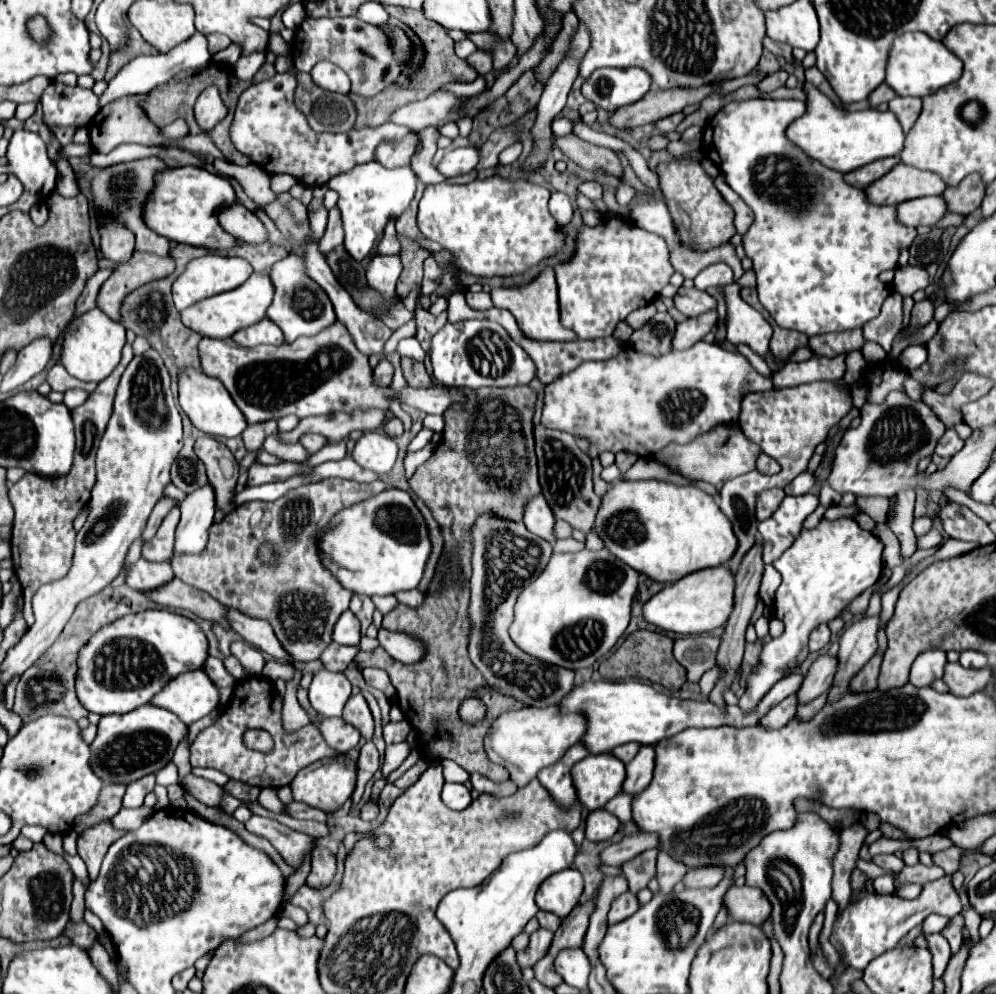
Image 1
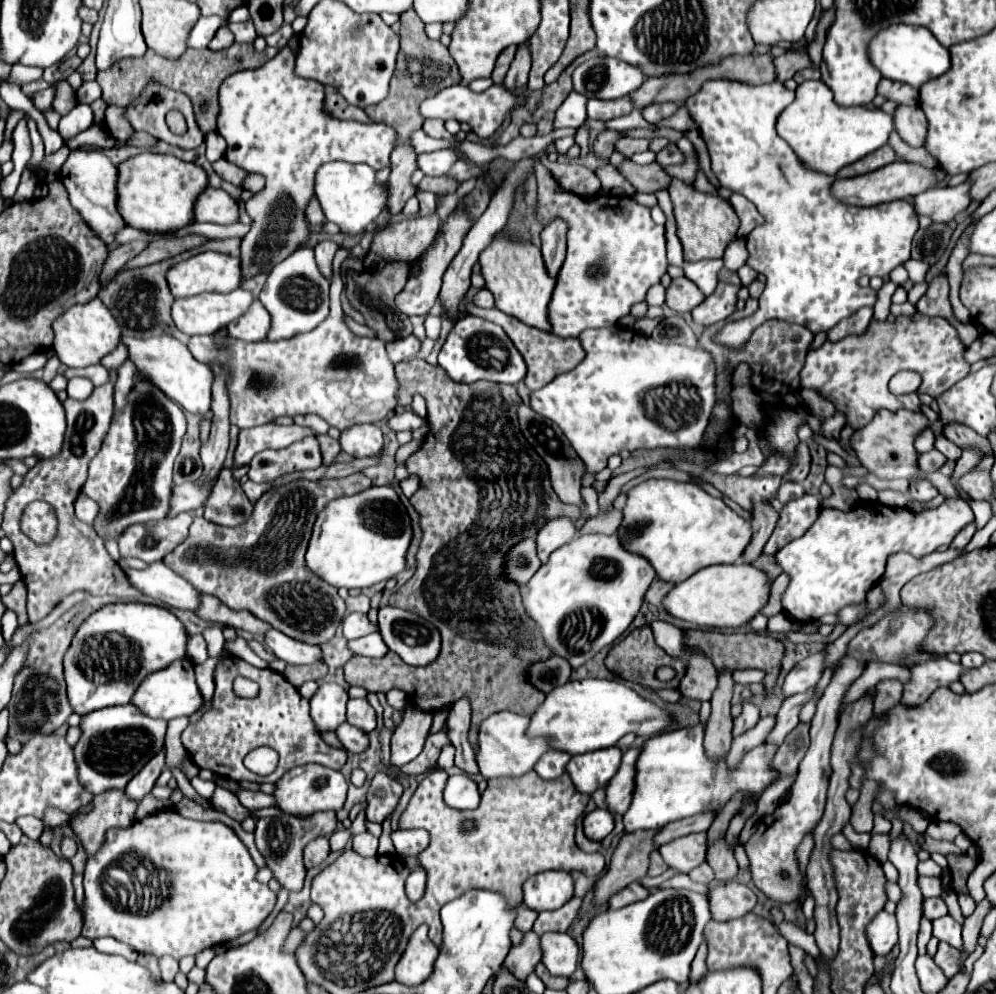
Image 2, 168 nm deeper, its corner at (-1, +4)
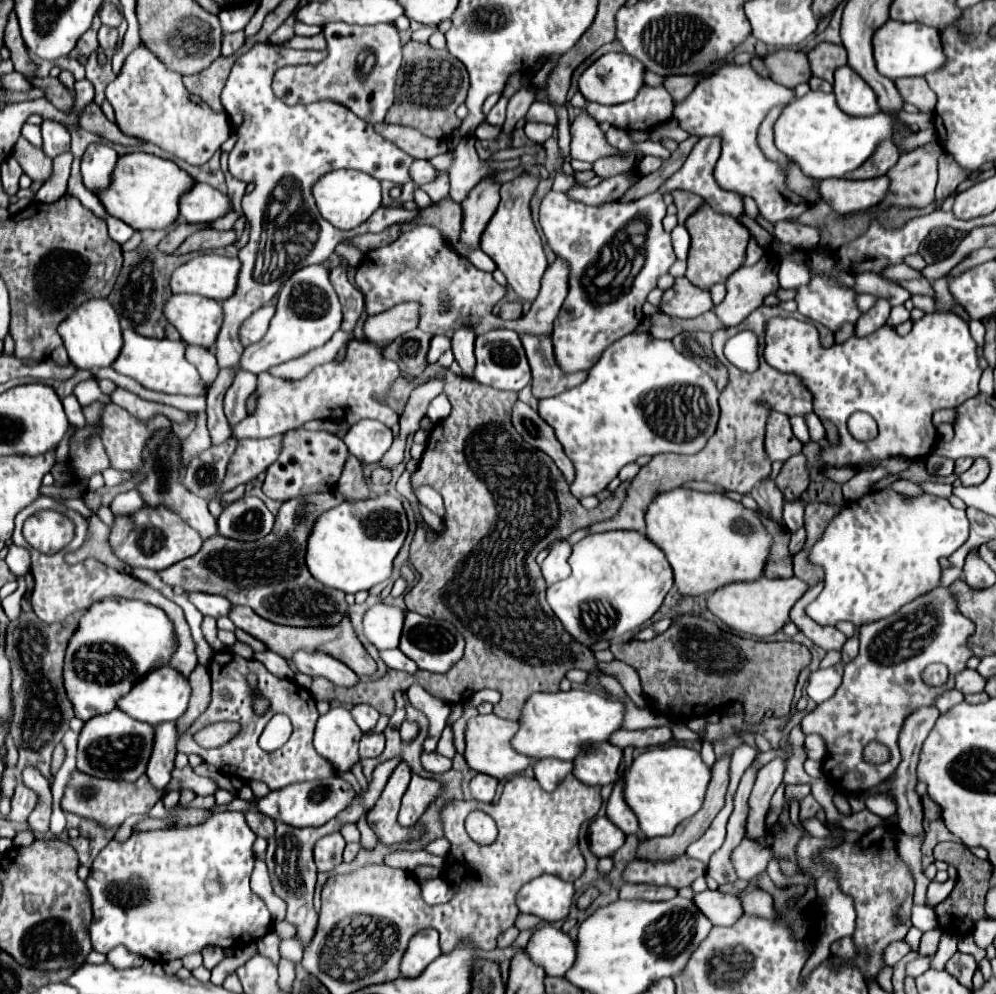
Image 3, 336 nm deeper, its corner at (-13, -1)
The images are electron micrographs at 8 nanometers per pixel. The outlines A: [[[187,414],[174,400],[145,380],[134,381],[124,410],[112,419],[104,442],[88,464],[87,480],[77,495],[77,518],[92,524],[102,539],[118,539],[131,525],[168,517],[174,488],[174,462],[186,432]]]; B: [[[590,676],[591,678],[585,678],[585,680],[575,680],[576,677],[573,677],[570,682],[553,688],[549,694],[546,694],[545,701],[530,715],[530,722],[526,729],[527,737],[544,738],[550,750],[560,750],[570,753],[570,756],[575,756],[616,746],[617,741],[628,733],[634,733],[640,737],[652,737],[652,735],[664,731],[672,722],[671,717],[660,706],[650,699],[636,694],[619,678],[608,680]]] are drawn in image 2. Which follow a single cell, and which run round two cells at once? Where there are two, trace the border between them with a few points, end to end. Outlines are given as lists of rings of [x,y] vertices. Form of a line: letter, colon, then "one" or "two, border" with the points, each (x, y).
A: two, border (82, 493), (88, 495), (98, 505), (99, 509), (92, 523)
B: one

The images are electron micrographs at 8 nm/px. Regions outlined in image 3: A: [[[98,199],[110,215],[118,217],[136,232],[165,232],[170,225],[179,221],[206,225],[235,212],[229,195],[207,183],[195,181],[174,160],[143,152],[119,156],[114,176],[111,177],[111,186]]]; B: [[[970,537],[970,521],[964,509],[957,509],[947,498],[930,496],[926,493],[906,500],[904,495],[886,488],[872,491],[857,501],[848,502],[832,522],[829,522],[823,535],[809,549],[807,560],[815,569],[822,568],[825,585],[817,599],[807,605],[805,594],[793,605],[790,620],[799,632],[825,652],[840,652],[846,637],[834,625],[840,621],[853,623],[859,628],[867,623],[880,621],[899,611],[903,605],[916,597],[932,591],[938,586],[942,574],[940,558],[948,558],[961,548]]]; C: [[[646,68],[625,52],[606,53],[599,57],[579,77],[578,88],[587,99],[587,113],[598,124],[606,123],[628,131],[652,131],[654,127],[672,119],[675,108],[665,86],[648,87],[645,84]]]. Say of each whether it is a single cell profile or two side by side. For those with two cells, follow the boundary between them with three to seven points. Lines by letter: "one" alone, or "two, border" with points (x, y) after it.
A: two, border (198, 182), (178, 202), (180, 220)
B: two, border (806, 604), (804, 612), (812, 620), (819, 624), (833, 626)
C: two, border (646, 84), (633, 98), (624, 102), (615, 104), (588, 102)

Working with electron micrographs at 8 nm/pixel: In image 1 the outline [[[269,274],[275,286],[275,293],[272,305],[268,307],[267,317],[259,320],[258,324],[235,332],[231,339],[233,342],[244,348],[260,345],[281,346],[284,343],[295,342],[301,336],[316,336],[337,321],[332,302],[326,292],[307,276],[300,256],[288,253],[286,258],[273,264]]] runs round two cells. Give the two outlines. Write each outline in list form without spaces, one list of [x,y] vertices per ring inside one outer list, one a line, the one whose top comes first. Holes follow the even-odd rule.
[[[288,253],[286,258],[273,264],[269,274],[275,286],[275,293],[272,305],[268,307],[267,317],[282,329],[286,343],[295,342],[301,336],[316,336],[337,321],[332,302],[326,292],[307,276],[300,256]]]
[[[268,317],[259,320],[258,324],[238,330],[231,340],[244,348],[254,348],[260,345],[281,346],[286,343],[282,329]]]

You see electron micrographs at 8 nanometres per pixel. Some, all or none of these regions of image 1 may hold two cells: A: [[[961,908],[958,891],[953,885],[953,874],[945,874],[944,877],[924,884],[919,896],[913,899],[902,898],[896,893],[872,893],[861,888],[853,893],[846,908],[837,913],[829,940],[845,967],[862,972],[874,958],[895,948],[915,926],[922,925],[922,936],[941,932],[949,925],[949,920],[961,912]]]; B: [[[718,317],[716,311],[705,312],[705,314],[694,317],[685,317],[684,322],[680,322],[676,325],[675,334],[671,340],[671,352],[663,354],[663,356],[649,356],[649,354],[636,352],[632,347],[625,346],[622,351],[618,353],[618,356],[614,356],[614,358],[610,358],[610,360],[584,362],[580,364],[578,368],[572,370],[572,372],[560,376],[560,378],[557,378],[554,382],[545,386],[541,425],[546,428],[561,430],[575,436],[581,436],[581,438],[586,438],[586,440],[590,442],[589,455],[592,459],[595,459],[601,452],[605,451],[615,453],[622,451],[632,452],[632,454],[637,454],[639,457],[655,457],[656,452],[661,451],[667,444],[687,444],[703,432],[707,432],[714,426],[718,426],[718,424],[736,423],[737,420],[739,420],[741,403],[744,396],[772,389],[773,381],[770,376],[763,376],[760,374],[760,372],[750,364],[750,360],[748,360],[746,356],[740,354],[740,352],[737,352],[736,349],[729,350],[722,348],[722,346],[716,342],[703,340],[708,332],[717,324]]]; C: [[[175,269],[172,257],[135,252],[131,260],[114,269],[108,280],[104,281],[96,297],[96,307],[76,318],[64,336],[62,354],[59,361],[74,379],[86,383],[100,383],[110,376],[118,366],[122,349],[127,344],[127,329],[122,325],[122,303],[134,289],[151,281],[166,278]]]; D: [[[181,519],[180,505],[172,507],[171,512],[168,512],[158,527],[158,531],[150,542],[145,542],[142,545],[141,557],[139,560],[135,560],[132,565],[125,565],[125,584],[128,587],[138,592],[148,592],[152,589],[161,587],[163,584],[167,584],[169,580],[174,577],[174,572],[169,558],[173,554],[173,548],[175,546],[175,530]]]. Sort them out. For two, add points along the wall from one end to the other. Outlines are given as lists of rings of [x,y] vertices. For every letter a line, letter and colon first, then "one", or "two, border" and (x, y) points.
A: two, border (949, 919), (944, 915), (930, 913), (921, 922), (922, 924)
B: two, border (702, 340), (696, 341), (685, 349), (671, 351)
C: two, border (96, 307), (99, 307), (108, 316), (120, 323)
D: two, border (141, 557), (143, 556), (149, 561), (165, 560), (167, 562)

